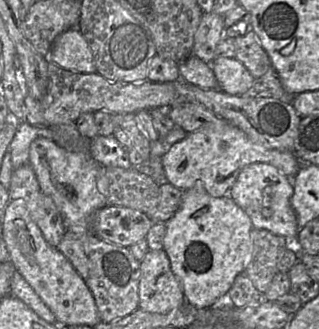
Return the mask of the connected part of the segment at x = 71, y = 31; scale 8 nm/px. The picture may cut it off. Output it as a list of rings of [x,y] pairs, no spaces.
[[[77,27],[69,28],[57,37],[49,53],[49,60],[71,71],[97,71],[89,44]]]

